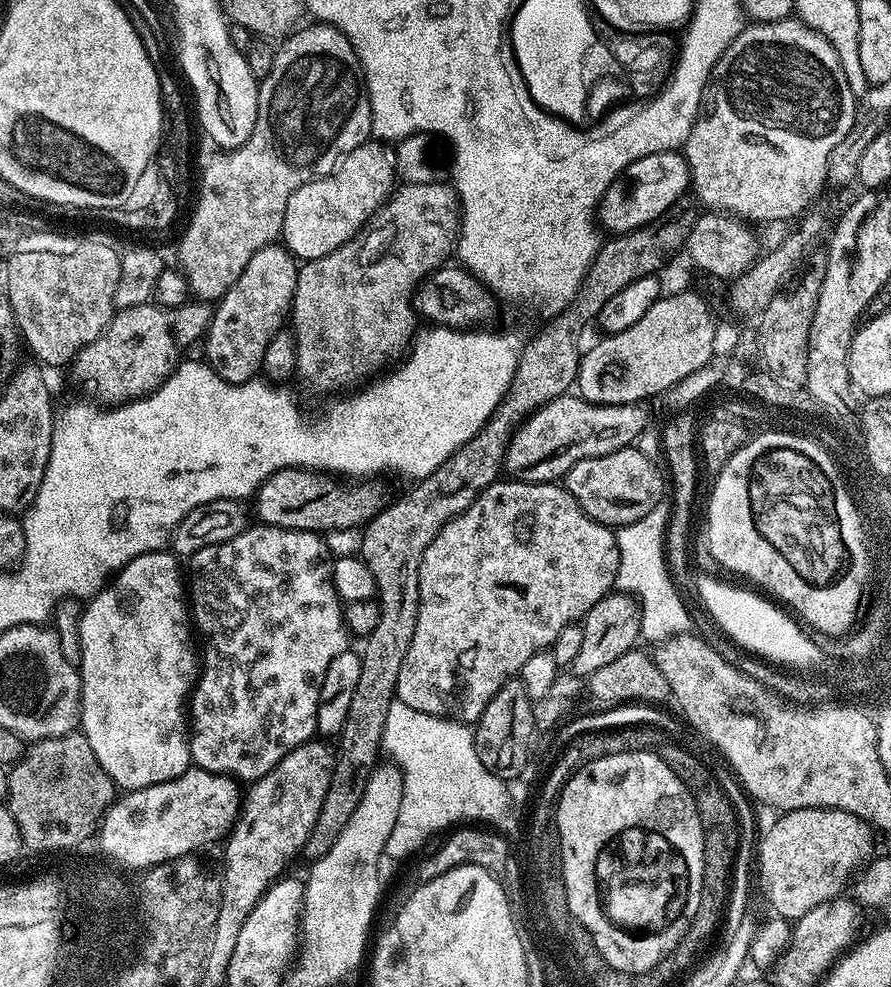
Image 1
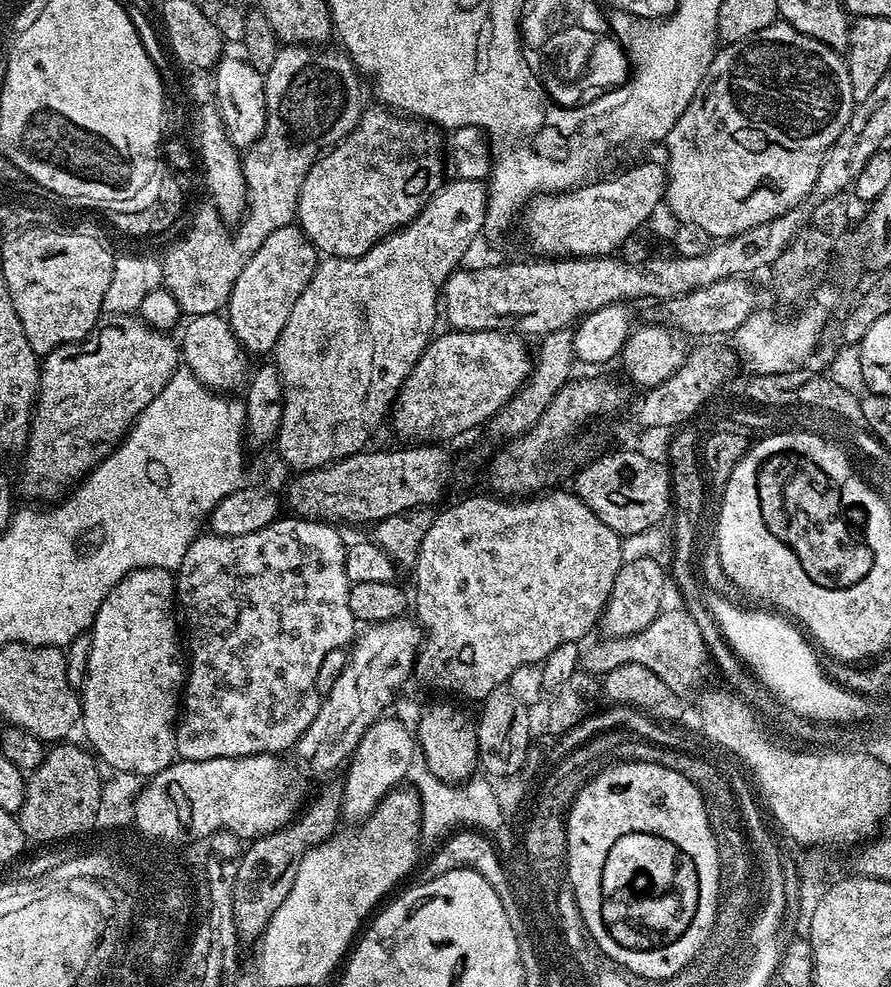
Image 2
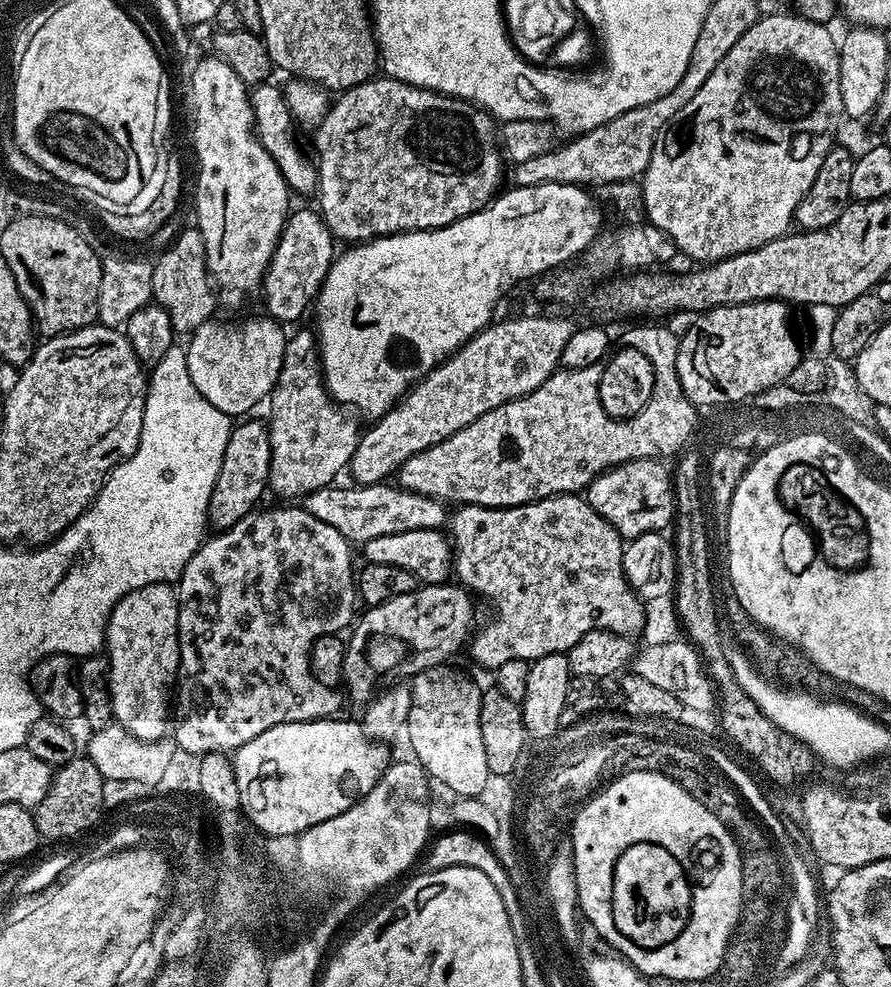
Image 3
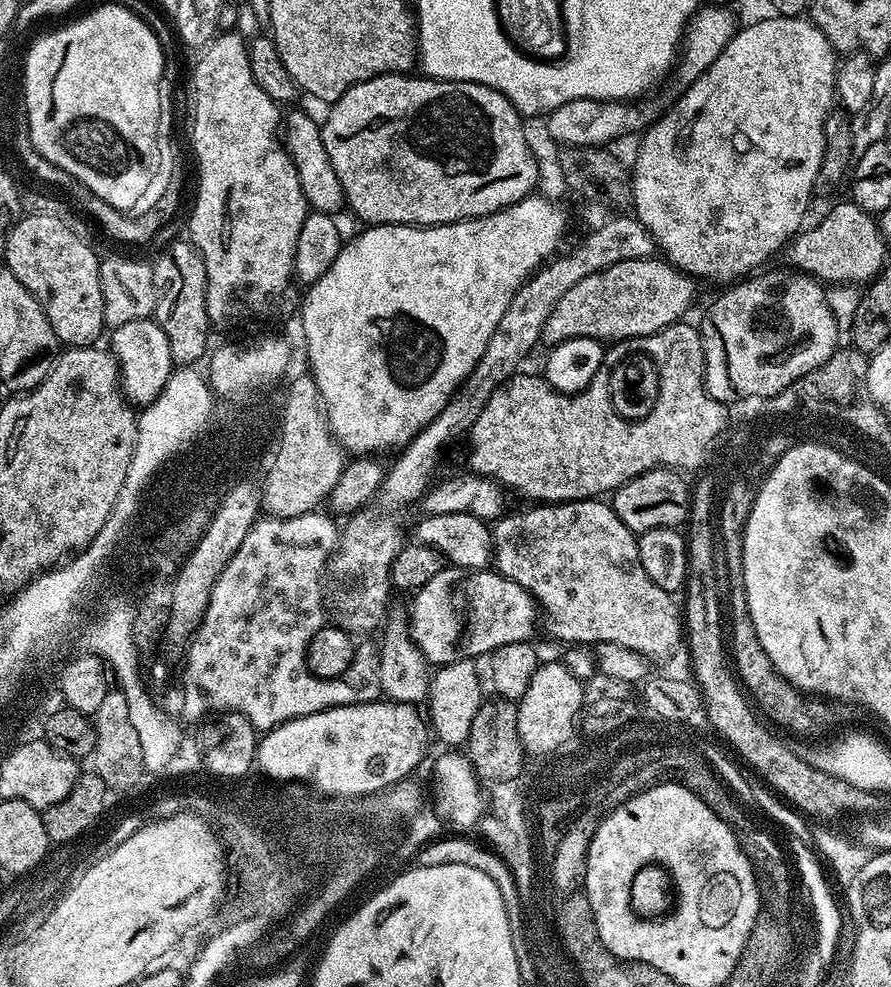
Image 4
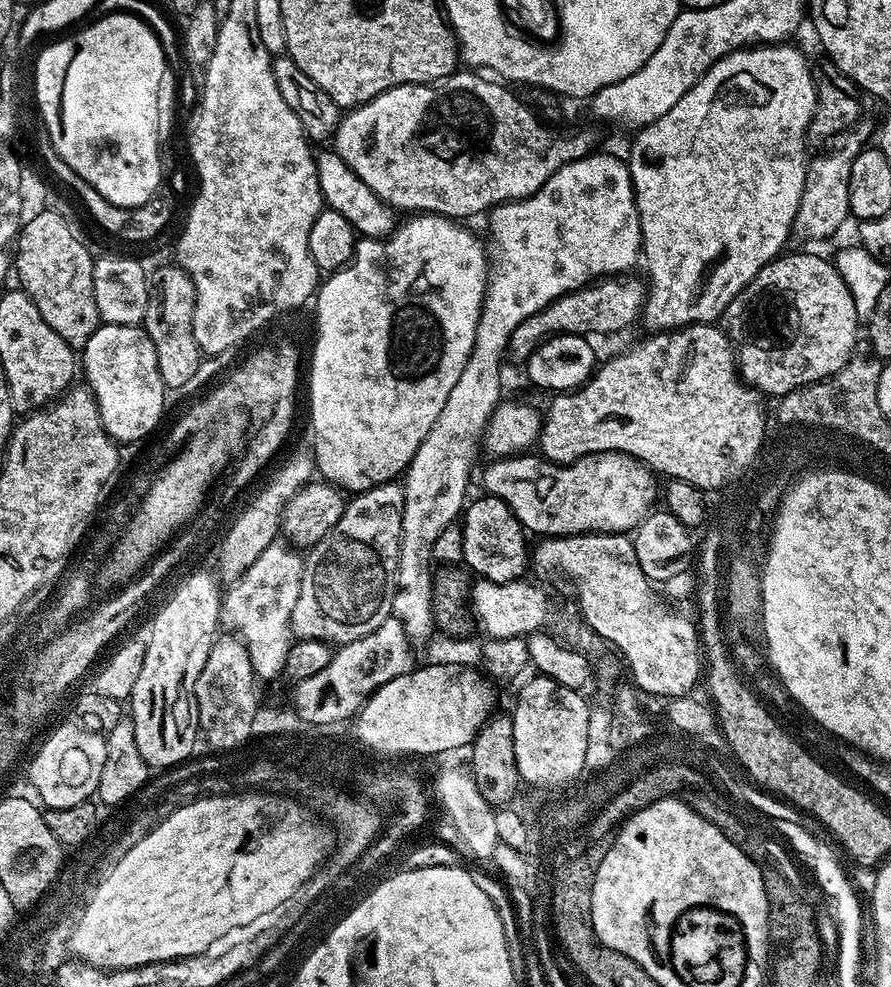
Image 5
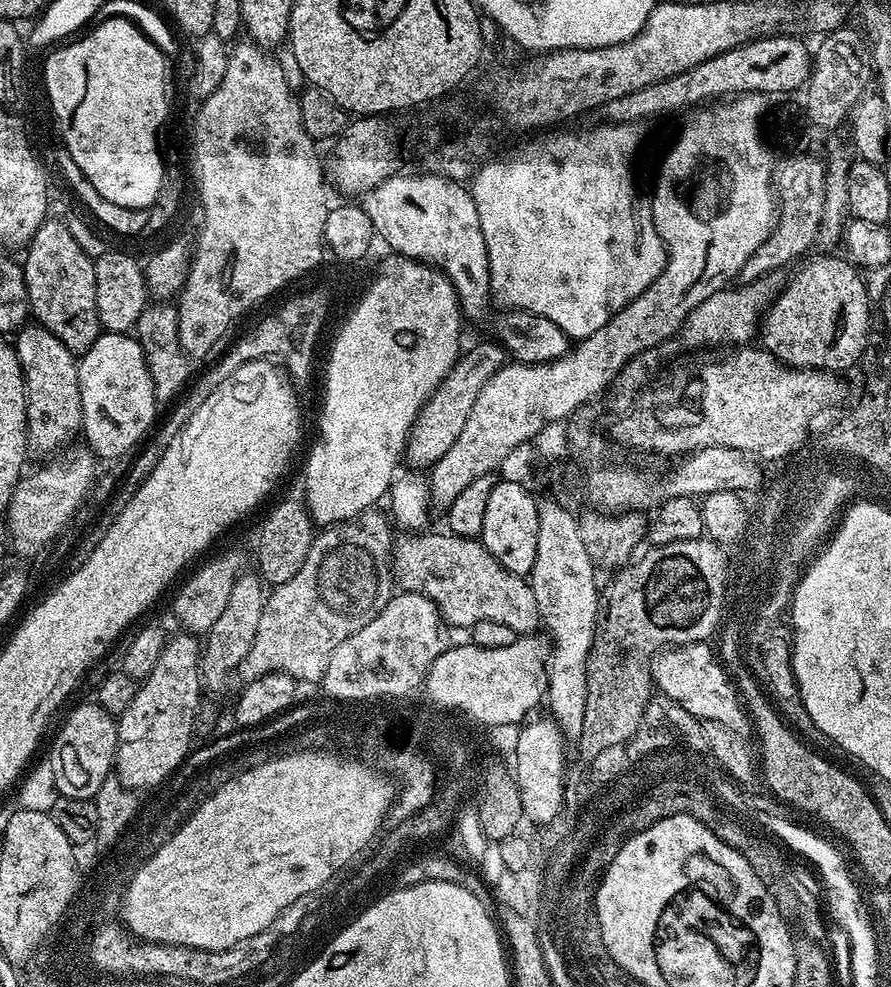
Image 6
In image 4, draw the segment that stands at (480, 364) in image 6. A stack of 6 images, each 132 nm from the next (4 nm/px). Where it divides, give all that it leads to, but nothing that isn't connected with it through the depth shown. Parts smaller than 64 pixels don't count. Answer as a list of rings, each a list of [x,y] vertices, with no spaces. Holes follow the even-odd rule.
[[[663,258],[618,262],[614,266],[603,268],[582,278],[582,282],[570,286],[570,290],[566,290],[562,298],[558,298],[554,310],[550,310],[544,323],[540,344],[555,346],[574,338],[590,338],[601,342],[635,341],[639,337],[661,332],[668,324],[677,323],[683,317],[680,315],[691,306],[692,295],[696,292],[692,284],[694,285],[694,282],[691,277],[680,269],[673,268]]]

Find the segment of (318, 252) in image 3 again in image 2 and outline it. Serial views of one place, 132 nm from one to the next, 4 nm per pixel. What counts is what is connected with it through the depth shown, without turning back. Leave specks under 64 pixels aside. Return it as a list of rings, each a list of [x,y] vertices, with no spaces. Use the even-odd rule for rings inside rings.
[[[295,223],[282,226],[258,246],[258,250],[246,262],[242,274],[238,274],[238,282],[234,282],[234,290],[230,294],[226,305],[226,319],[228,325],[234,330],[238,342],[244,347],[245,352],[255,354],[255,352],[271,353],[278,342],[278,334],[282,334],[282,326],[290,319],[290,310],[294,310],[294,302],[302,298],[302,290],[310,282],[318,263],[318,253],[316,247],[306,238],[306,234]]]

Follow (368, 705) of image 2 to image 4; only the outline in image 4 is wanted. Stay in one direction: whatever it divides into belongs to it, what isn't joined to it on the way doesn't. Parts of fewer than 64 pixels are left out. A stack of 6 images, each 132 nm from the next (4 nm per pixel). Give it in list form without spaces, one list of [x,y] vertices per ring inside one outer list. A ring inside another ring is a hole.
[[[446,566],[442,570],[442,574],[437,574],[436,577],[430,578],[430,582],[426,582],[424,588],[419,589],[415,593],[414,599],[416,602],[410,608],[410,627],[412,629],[412,636],[416,639],[416,644],[419,645],[429,665],[443,666],[445,664],[458,663],[459,660],[473,660],[483,658],[492,652],[498,646],[506,646],[510,642],[522,642],[523,640],[531,641],[532,635],[536,632],[536,612],[538,616],[538,605],[529,594],[527,588],[518,586],[518,582],[514,582],[510,578],[500,575],[496,570],[469,570],[467,568],[457,568],[455,566]]]

